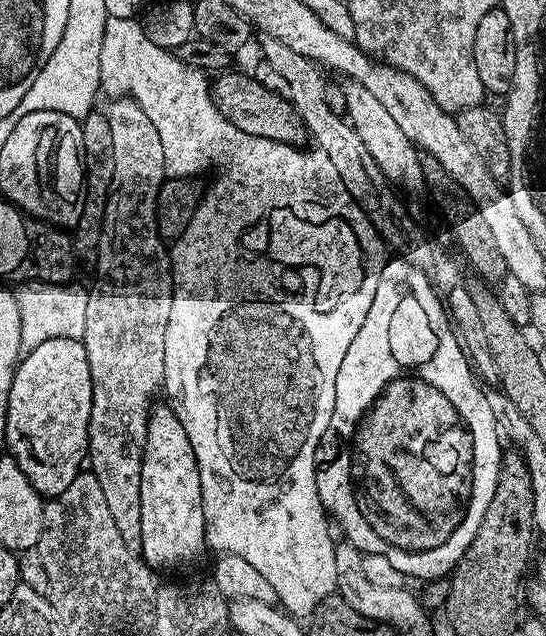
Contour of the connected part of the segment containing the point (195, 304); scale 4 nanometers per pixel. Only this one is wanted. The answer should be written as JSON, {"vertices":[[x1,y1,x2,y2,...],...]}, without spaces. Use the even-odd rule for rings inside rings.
{"vertices":[[107,19,104,26,104,42,100,45,101,91,105,95,107,92,107,97,110,98,131,96,142,107,144,114,148,114,152,126,156,126,156,130,160,133,160,142,164,146,164,166,166,167,167,177,190,178,195,175,193,172,206,172,209,168,214,167,226,168,226,176,220,177,211,186,211,196,209,192,209,195,199,203,192,222,188,222,188,230,184,230,182,237,176,241,176,248,178,248,178,256,176,252,176,340,178,336,178,356,167,355,164,392,165,395,170,395,168,397,169,403,172,405,175,414,180,418,180,422,184,426,184,434,188,434,188,442,192,442,192,450,196,454,196,462,200,470,202,505,204,506,204,518,206,519,207,545,211,549,219,548,217,550,219,553,231,552,240,558,244,558,244,562,252,562,252,566,256,566,256,570,260,570,260,574,264,574,264,578,268,578,268,582,272,582,272,590,276,590,278,595,277,603,289,615,295,618,306,618,313,613,322,600,327,600,330,596,335,595,338,586,336,582,336,558,334,557,336,540,335,537,330,537,331,521,328,519,328,513,323,508,316,490,316,465,314,462,316,450,322,440,324,430,328,430,328,422,332,422,332,410,336,406,336,374,340,374,340,362,344,362,344,354,348,354,348,346,352,346,356,334,360,334,360,326,364,326,364,318,368,318,368,310,372,307,372,298,376,298,376,282,380,282,380,270,388,259,388,252,382,243,382,239,379,238,377,230,372,226,372,222,364,214,364,210,354,201,352,194,348,194,344,182,340,182,340,174,336,174,336,166,332,166,332,162,325,154,317,150,299,150,290,147,289,144,273,144,270,140,257,140,254,136,244,134,232,121,224,118,224,114,220,114,220,110,214,104,212,84,207,73,185,65,184,62,180,62,174,56,173,51,167,50,165,52,162,48,165,47,159,41,148,38,148,34,142,29,141,23,137,19],[194,140,206,141,194,152],[294,196,298,196,298,202,302,200,302,210,306,210,308,200,314,202,314,206,308,210,308,216,318,216,318,218,308,218,309,220,320,220,322,208,324,208,324,218,328,214,344,214,346,218,350,218,358,238,362,240,364,250,368,250,368,258,362,258,362,264,368,266,368,272,370,272,366,276,366,282,362,284,362,288,352,298,344,300,336,310,327,310,326,314,316,314,314,312,314,308,318,306,320,285,326,284,322,266,320,268,314,266,314,270,306,272,304,278,306,280,306,290,304,290,302,302,298,298,292,298,290,292,286,292,282,288,274,288,274,282,276,282,276,286,280,286,280,282,276,280,278,276,274,272,270,272,270,274,268,272,254,272,254,274,262,274,262,278,258,278,258,282,250,282,248,288,236,286,232,282,232,278,228,278,230,274,228,274,228,268,226,268,224,254,232,248,232,240,234,238,250,238,250,234,262,226,264,214,272,214,272,206,280,206,280,209,282,206,286,206,286,210,291,210,290,204,294,204]]}

